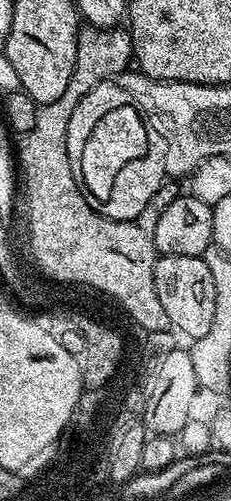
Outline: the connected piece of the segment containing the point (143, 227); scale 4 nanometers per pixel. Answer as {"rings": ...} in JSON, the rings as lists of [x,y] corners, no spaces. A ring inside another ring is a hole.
{"rings":[[[94,27],[80,28],[77,39],[77,63],[73,67],[73,75],[69,79],[69,87],[65,87],[65,95],[53,103],[42,106],[37,115],[37,123],[33,131],[22,134],[17,141],[17,169],[21,174],[21,197],[27,200],[27,241],[31,244],[31,257],[35,260],[34,268],[44,278],[56,283],[70,283],[76,287],[88,285],[107,297],[112,297],[137,324],[151,333],[159,333],[170,326],[169,315],[165,315],[165,307],[161,307],[161,299],[157,297],[155,286],[155,228],[157,219],[161,219],[161,211],[173,203],[173,199],[180,196],[174,180],[168,179],[163,186],[149,199],[149,207],[141,211],[135,221],[110,221],[103,217],[93,207],[87,205],[87,199],[79,189],[76,170],[73,168],[67,154],[67,128],[69,115],[73,115],[73,107],[84,100],[90,89],[98,87],[102,81],[110,82],[119,76],[132,64],[133,50],[131,48],[131,34],[126,28],[96,29]]]}

